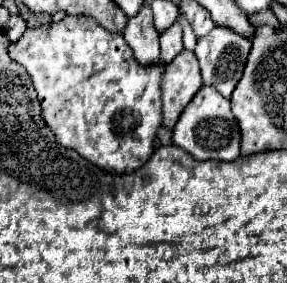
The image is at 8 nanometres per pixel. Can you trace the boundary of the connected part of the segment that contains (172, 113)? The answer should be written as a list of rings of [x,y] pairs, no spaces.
[[[181,51],[165,67],[163,75],[163,125],[173,129],[185,105],[201,89],[199,63],[193,51]]]

